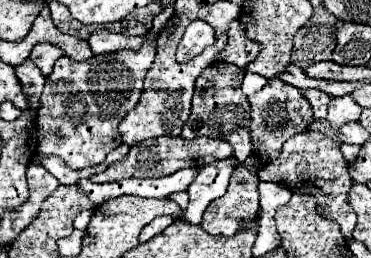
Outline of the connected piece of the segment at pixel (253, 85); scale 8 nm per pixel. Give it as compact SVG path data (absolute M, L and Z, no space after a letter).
M246 72L244 80L242 80L242 92L244 92L246 96L256 94L256 92L260 92L260 90L264 88L266 82L268 82L266 78L262 78L262 76L258 76L258 74L252 74L252 72L250 72L250 74Z

